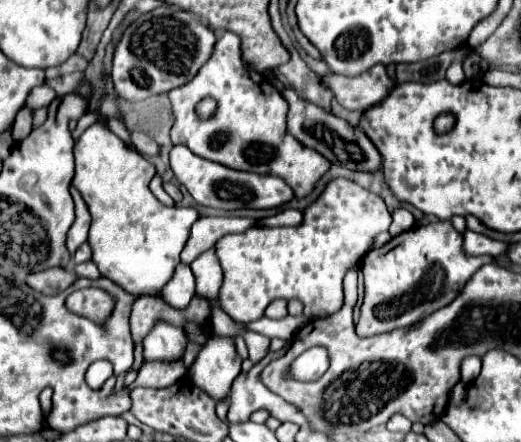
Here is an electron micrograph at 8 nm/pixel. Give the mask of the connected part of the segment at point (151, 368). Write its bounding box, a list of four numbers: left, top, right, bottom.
[130,359,186,389]

